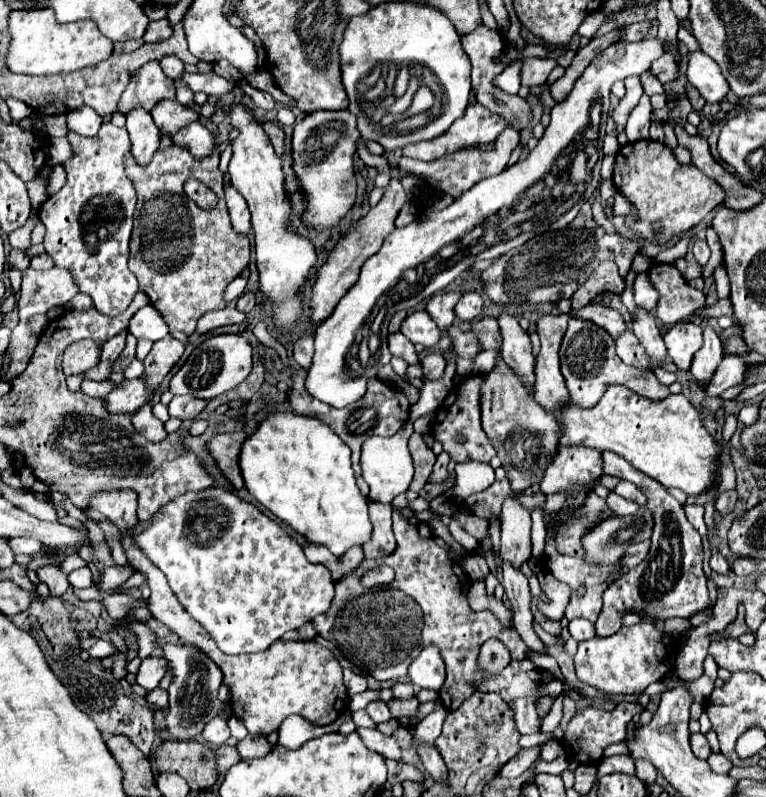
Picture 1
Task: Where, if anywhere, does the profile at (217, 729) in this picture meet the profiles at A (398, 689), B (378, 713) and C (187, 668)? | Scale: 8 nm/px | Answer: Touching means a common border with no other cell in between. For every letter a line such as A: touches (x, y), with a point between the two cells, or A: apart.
A: apart
B: apart
C: touches (207, 722)

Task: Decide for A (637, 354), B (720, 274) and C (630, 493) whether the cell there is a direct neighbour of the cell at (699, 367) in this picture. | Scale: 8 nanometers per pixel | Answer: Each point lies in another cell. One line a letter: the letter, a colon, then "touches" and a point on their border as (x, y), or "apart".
A: apart
B: apart
C: apart

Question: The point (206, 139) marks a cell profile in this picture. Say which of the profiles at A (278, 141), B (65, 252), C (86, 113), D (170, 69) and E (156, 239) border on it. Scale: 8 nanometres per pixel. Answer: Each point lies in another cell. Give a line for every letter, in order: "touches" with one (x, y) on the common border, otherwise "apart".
A: apart
B: apart
C: apart
D: apart
E: touches (194, 154)

